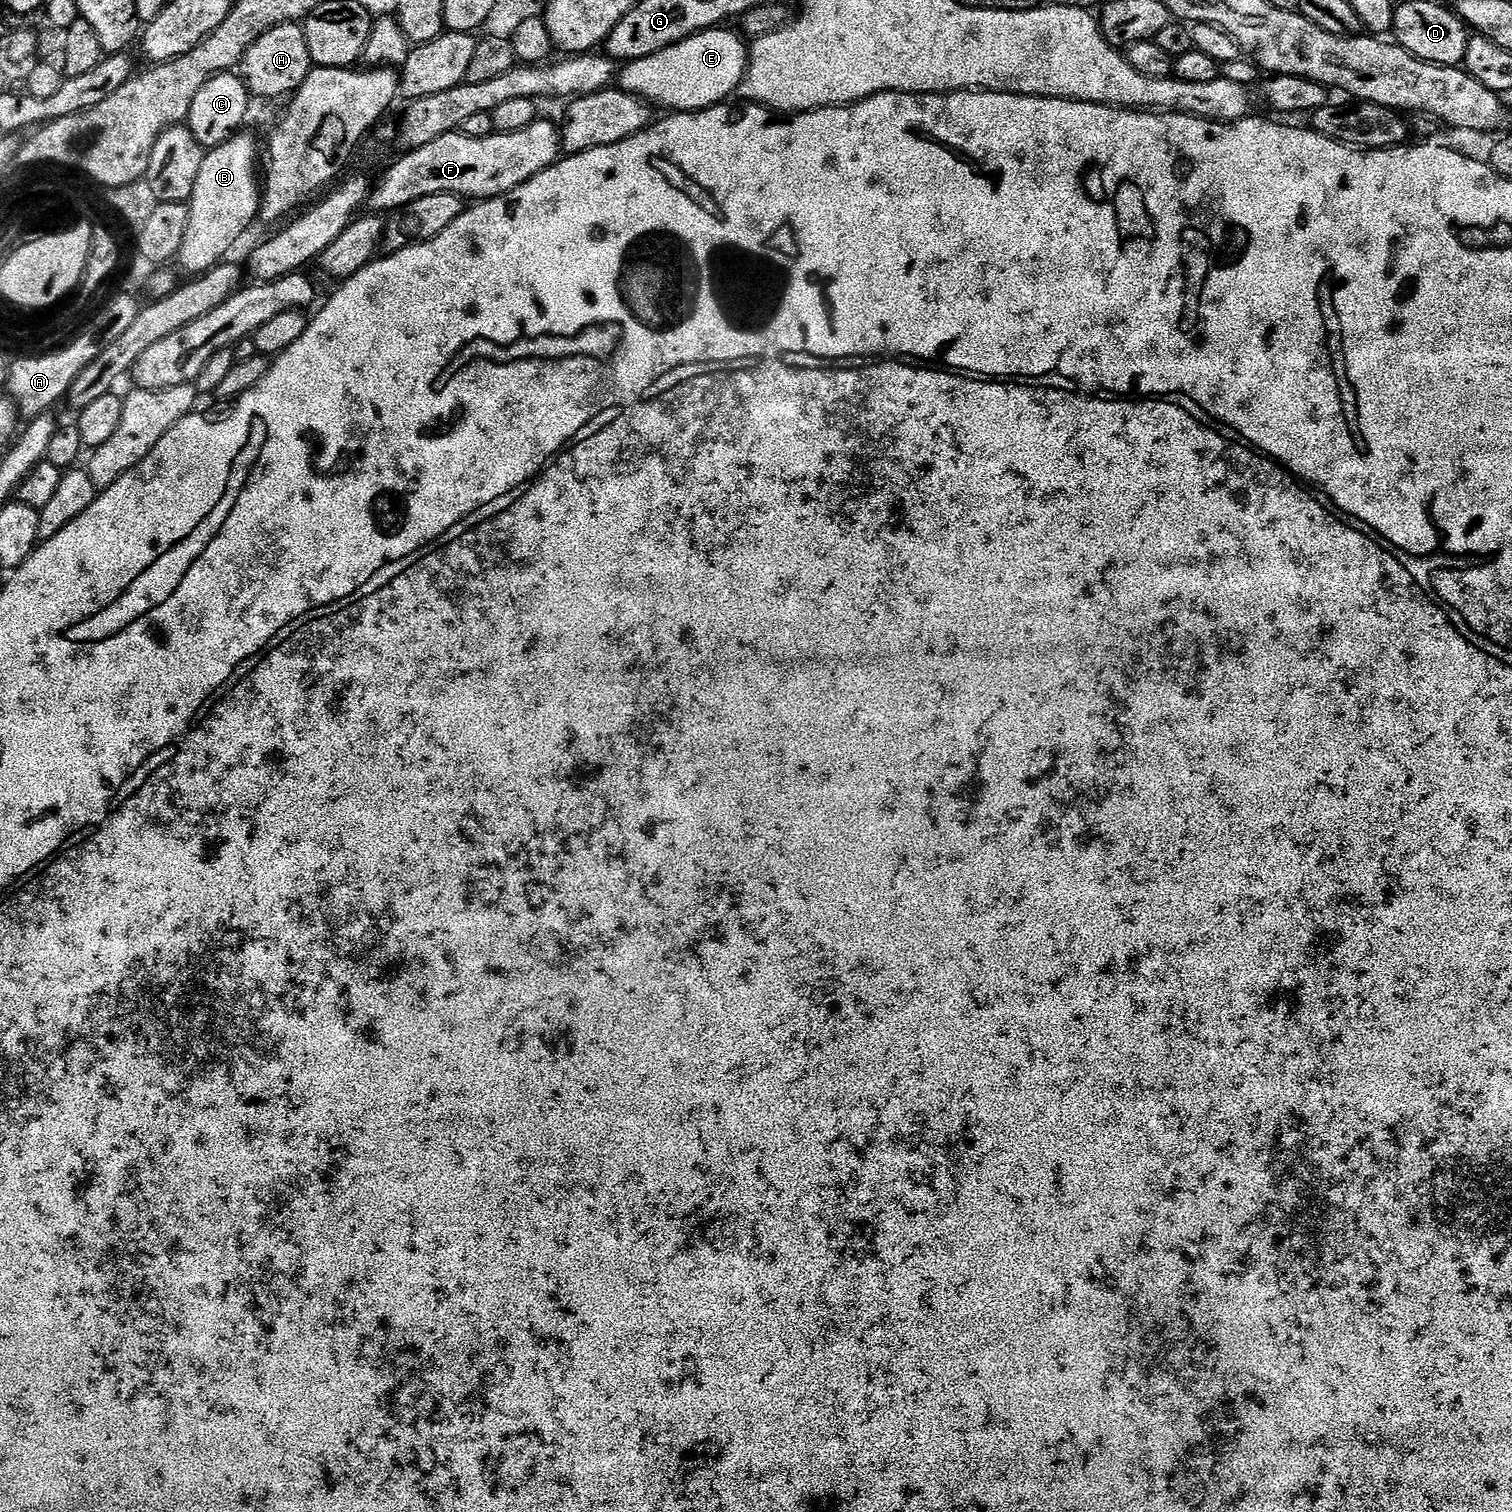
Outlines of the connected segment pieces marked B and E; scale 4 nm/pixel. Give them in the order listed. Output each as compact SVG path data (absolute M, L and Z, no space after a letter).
M237 134L211 149L198 170L188 209L186 238L182 238L178 264L188 274L209 272L240 240L240 235L257 219L260 210L261 181L258 179L258 144L252 136Z
M728 26L708 28L705 32L694 34L674 46L666 46L666 50L658 50L658 54L627 61L618 72L619 91L628 92L649 105L657 104L660 108L668 108L664 110L672 114L701 112L704 108L713 108L716 104L725 103L731 97L728 95L739 89L741 81L744 80L744 72L748 69L749 45L739 31L731 32L730 29Z

